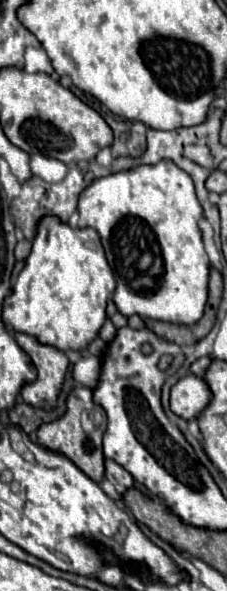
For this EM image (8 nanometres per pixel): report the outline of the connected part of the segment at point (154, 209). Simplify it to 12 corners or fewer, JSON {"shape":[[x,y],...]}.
{"shape":[[169,159],[95,179],[129,317],[201,319],[209,257],[193,179]]}

